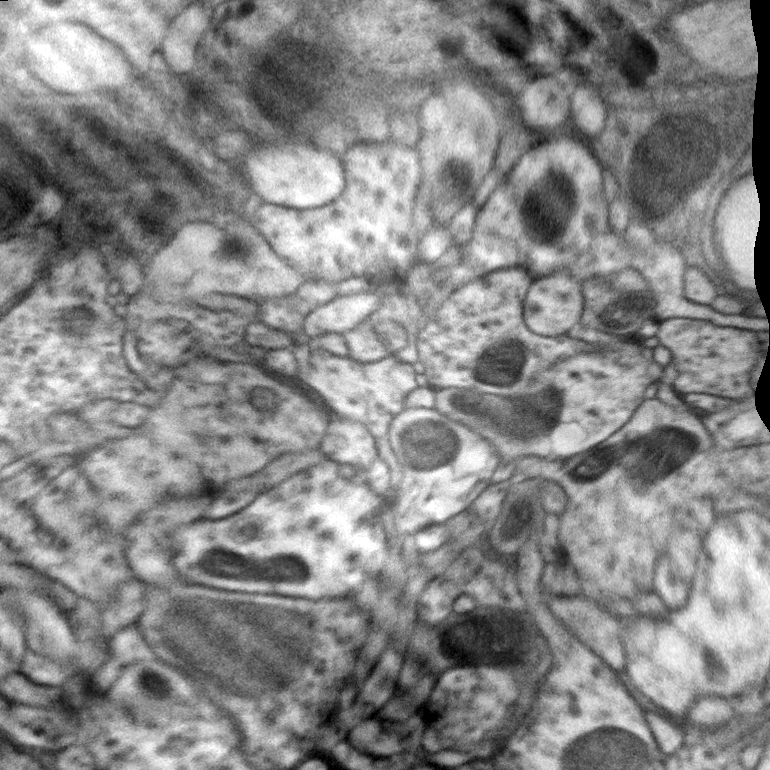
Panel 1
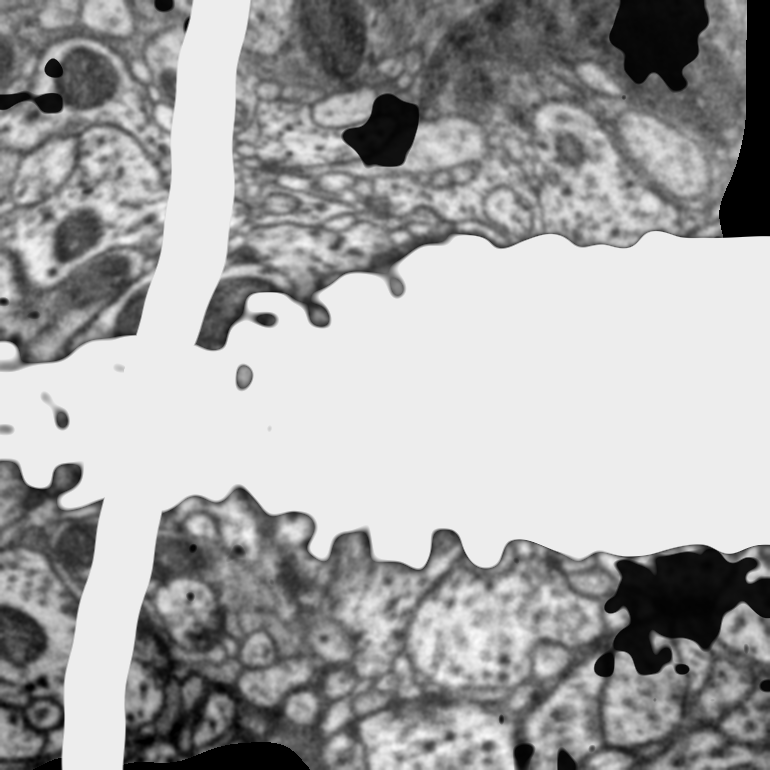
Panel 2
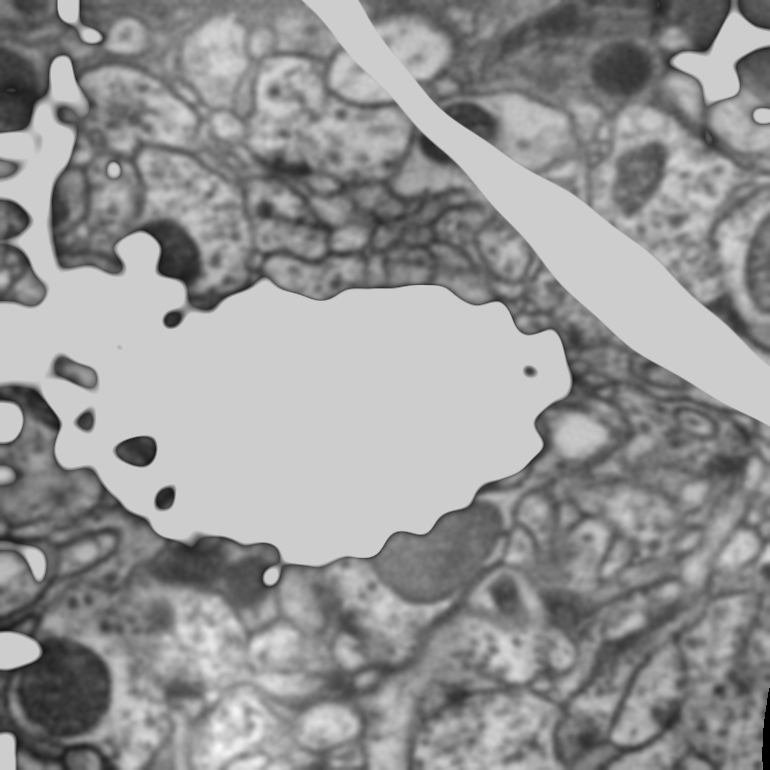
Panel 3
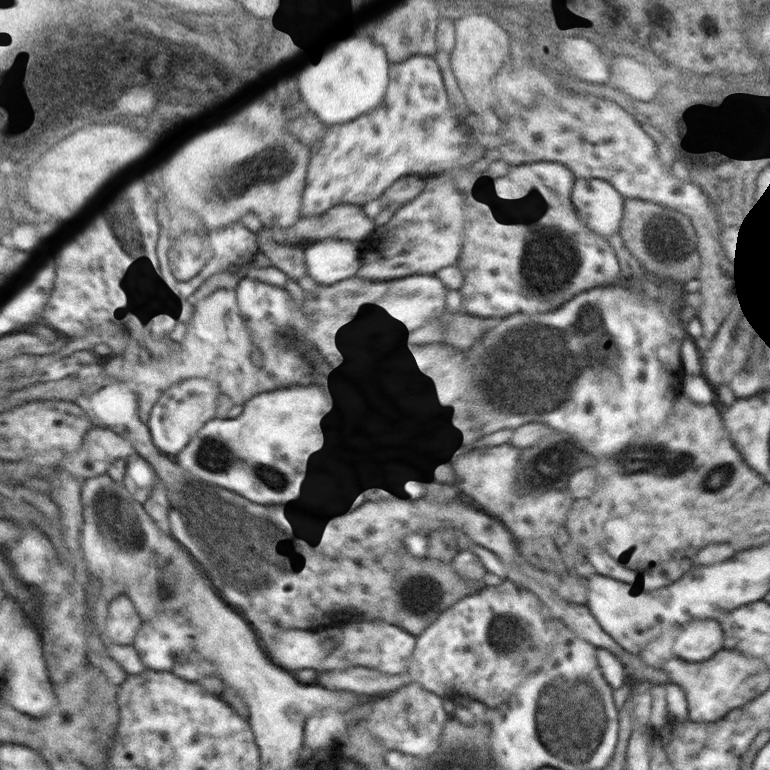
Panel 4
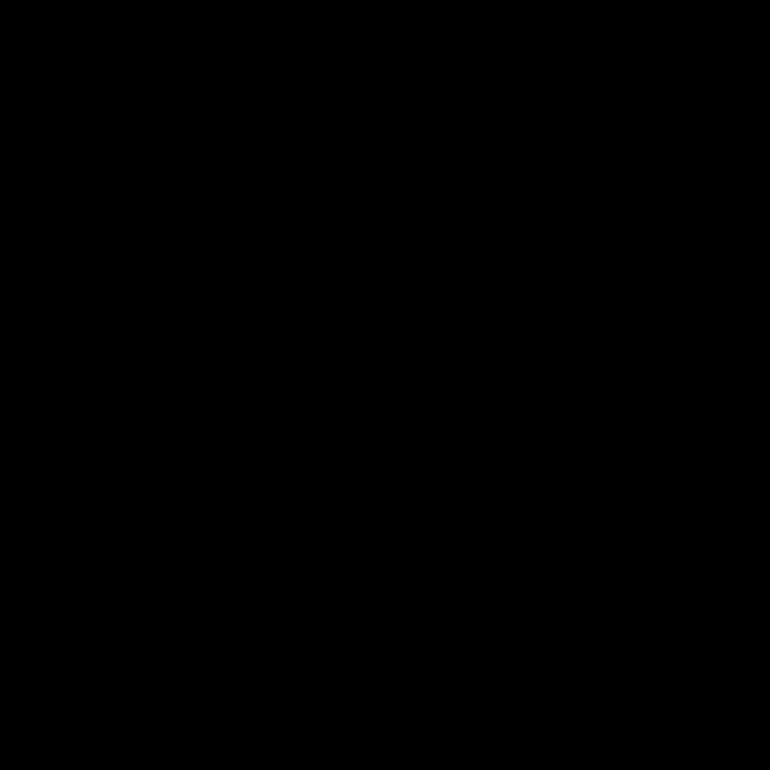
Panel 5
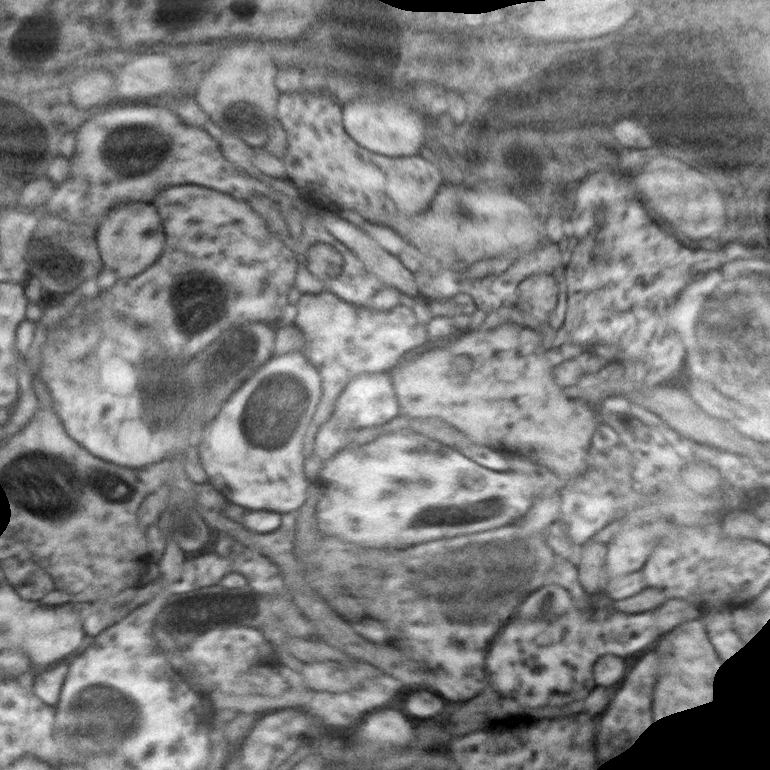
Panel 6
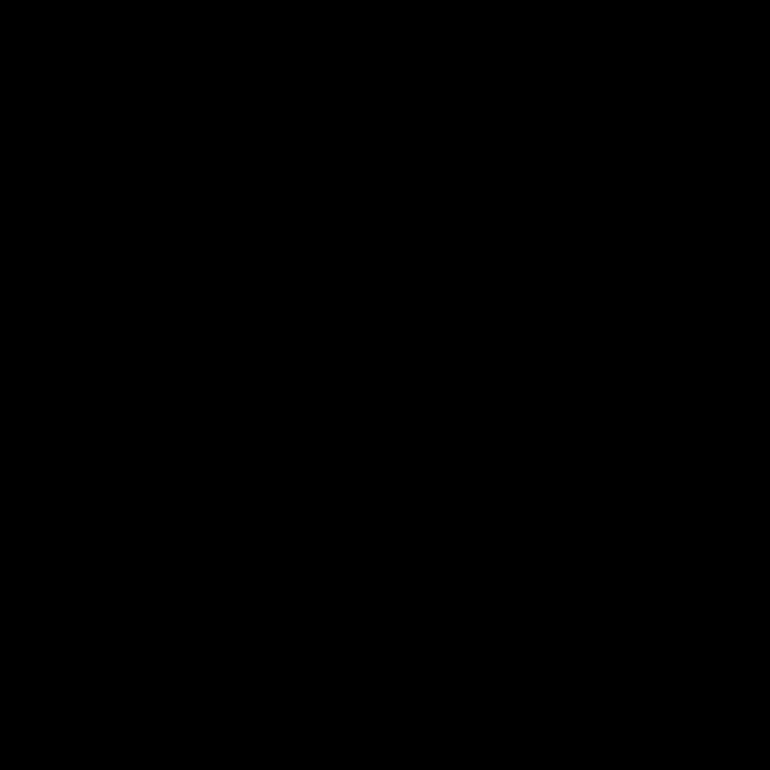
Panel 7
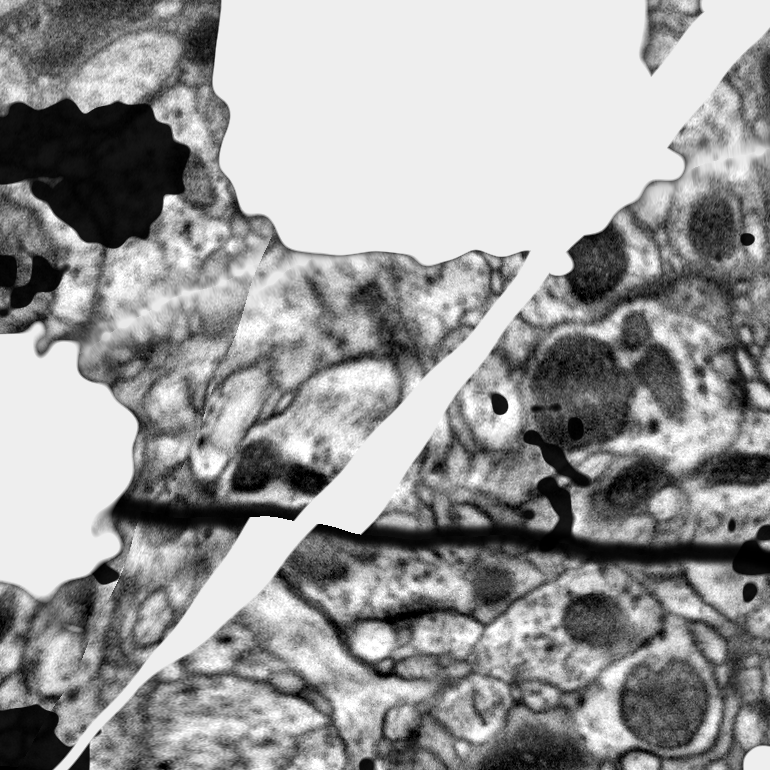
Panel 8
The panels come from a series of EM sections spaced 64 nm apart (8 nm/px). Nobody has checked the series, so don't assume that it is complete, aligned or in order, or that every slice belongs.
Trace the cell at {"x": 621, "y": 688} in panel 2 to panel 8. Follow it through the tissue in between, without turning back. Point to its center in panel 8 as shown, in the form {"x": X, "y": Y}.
{"x": 49, "y": 653}

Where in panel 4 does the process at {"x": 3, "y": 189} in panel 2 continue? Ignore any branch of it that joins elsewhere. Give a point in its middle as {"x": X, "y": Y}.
{"x": 661, "y": 239}

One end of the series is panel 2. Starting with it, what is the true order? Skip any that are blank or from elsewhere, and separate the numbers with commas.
2, 6, 1, 3, 4, 8

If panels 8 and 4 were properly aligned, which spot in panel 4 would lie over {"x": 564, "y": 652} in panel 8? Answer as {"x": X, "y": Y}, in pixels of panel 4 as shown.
{"x": 489, "y": 668}

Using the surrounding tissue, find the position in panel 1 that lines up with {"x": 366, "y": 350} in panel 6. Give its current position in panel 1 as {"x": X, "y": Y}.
{"x": 353, "y": 396}

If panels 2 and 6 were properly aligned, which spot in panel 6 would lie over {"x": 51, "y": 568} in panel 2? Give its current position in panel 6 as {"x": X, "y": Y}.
{"x": 150, "y": 641}

